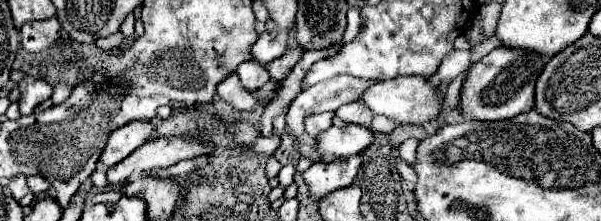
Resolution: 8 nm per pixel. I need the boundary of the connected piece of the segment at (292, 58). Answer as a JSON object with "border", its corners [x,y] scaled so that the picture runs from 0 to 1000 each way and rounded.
{"border":[[[499,204],[493,222],[479,222],[469,258],[463,258],[459,276],[446,285],[443,312],[449,321],[449,348],[453,367],[469,367],[483,321],[486,321],[486,294],[493,294],[493,276],[499,276],[499,258],[506,249],[506,231],[499,222]]]}

